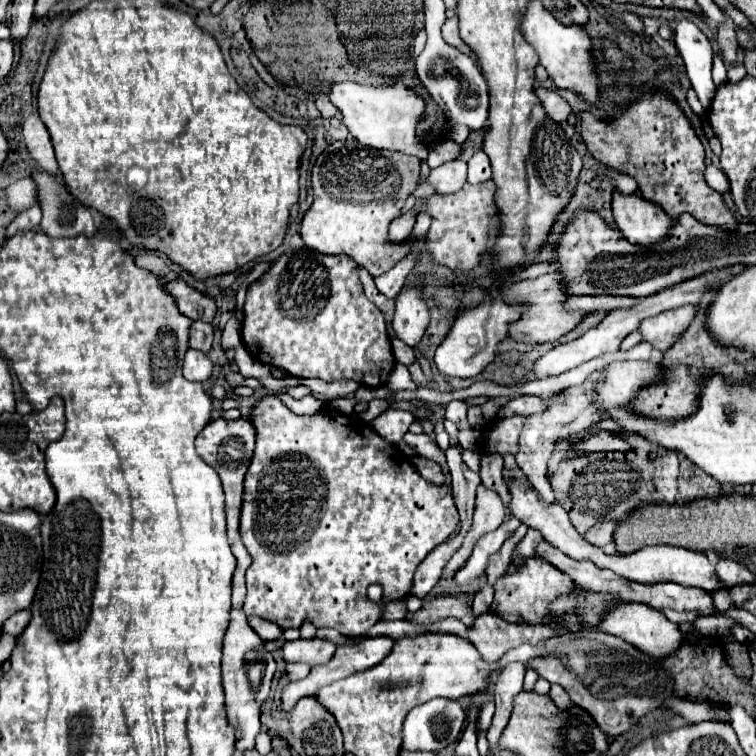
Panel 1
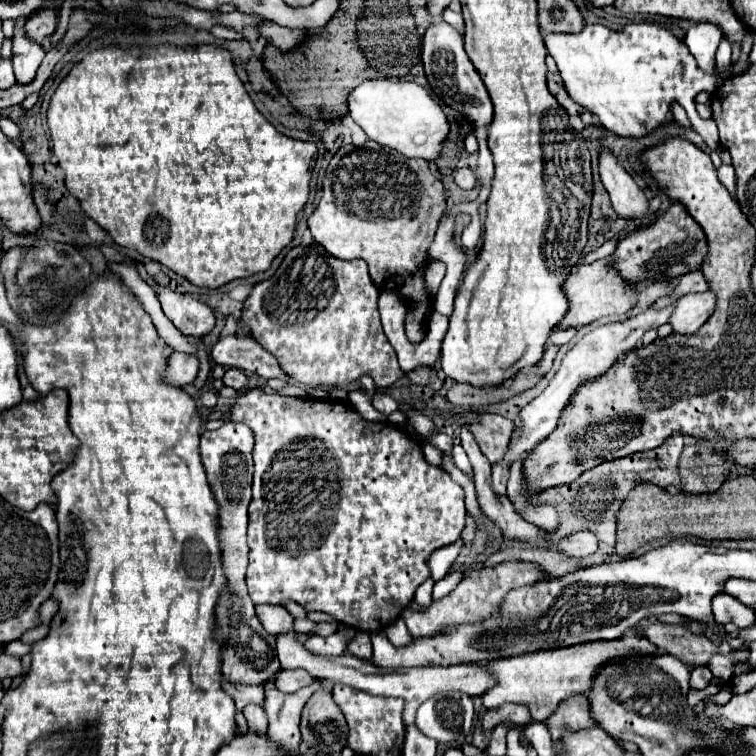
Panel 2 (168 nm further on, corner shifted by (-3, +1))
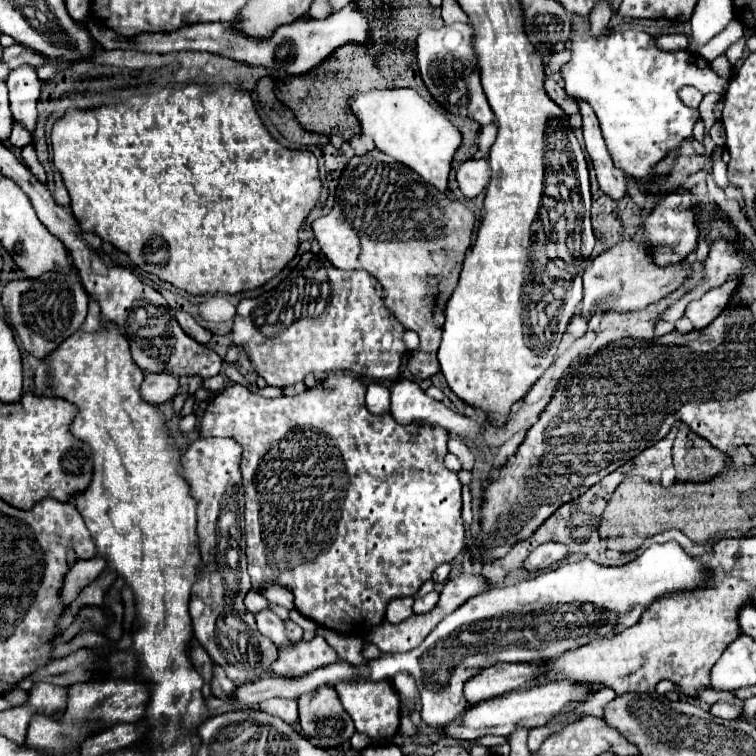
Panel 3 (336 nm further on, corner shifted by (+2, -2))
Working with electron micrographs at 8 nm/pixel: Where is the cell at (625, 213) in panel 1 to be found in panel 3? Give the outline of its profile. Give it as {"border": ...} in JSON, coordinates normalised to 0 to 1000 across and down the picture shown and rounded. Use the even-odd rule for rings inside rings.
{"border":[[[765,132],[767,140],[767,151],[770,151],[770,175],[772,175],[772,190],[775,190],[775,201],[780,206],[780,214],[788,225],[788,235],[791,243],[796,249],[796,254],[802,254],[810,265],[820,265],[828,259],[828,233],[825,228],[820,228],[796,183],[794,167],[791,167],[791,156],[786,151],[786,146],[780,143],[780,138],[775,138],[772,132]]]}

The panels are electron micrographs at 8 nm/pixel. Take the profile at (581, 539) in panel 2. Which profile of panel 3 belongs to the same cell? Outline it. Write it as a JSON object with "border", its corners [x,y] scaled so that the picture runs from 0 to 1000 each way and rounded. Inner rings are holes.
{"border":[[[722,717],[717,722],[712,722],[709,728],[701,730],[701,735],[693,741],[690,751],[698,754],[698,757],[712,757],[712,754],[720,754],[730,746],[735,746],[738,741],[743,741],[749,735],[749,722],[746,720],[738,720],[738,717]]]}

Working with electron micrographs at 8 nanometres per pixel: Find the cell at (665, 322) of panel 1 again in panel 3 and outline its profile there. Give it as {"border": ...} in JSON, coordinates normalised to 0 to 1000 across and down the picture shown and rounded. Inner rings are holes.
{"border":[[[963,370],[955,378],[937,384],[926,397],[910,402],[907,418],[915,423],[921,437],[934,434],[966,402],[966,394],[976,384],[976,376],[976,370]]]}

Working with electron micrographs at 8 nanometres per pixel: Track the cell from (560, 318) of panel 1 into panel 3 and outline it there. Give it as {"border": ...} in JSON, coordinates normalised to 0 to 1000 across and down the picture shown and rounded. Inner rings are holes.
{"border":[[[828,317],[791,341],[783,344],[783,349],[772,360],[772,397],[770,397],[770,418],[780,421],[786,413],[796,410],[815,410],[815,413],[831,413],[831,410],[847,410],[854,407],[862,399],[870,399],[873,394],[884,392],[886,386],[897,384],[905,370],[915,362],[913,349],[897,347],[892,352],[868,352],[865,344],[860,344],[860,323],[849,323],[849,317]]]}

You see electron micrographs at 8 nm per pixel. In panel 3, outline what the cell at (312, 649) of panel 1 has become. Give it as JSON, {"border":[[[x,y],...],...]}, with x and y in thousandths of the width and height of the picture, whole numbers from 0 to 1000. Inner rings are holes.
{"border":[[[418,841],[410,849],[384,849],[381,857],[370,858],[358,888],[369,894],[394,897],[413,886],[429,884],[442,873],[447,873],[442,857],[437,857],[426,841]]]}

